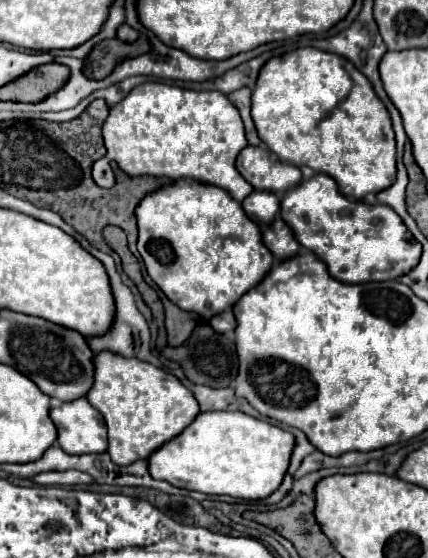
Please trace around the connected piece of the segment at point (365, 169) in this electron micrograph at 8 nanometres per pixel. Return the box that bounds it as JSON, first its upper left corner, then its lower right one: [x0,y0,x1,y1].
[252,47,396,199]

